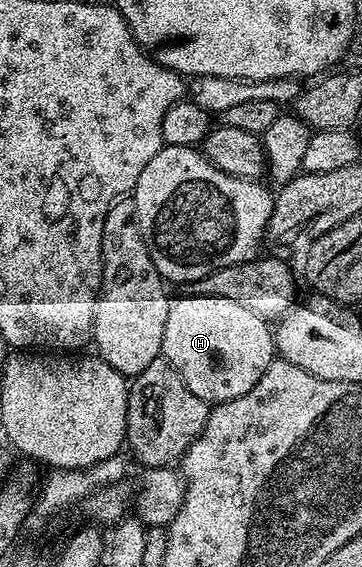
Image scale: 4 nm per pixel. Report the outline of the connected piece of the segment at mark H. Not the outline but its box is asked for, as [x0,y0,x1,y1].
[164,296,274,404]

